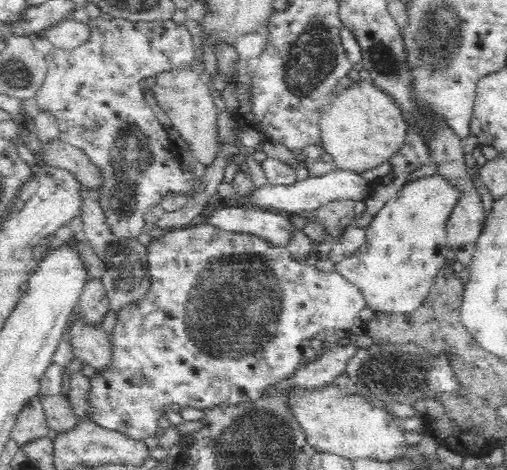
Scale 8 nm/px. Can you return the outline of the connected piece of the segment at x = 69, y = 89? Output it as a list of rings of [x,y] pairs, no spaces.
[[[97,18],[90,19],[87,24],[92,28],[92,40],[90,40],[90,42],[86,42],[86,44],[78,46],[75,50],[54,48],[49,52],[49,55],[45,56],[48,64],[48,74],[44,81],[44,85],[40,88],[40,91],[37,94],[36,99],[41,110],[50,111],[50,113],[58,119],[60,131],[58,136],[59,139],[75,146],[76,148],[82,149],[82,152],[90,160],[90,163],[94,164],[94,167],[98,168],[101,181],[97,190],[99,194],[99,205],[102,211],[104,211],[104,223],[108,225],[108,229],[110,229],[110,233],[112,233],[112,235],[120,238],[118,242],[114,243],[119,244],[119,253],[126,255],[131,252],[130,248],[132,246],[124,245],[123,239],[138,238],[140,234],[145,232],[145,212],[150,208],[150,206],[160,203],[166,194],[172,194],[172,192],[188,195],[197,185],[197,183],[194,182],[196,179],[195,176],[191,172],[184,172],[184,170],[182,170],[182,161],[180,160],[179,155],[180,149],[167,137],[165,126],[158,121],[156,114],[154,114],[154,110],[148,106],[148,102],[146,102],[144,92],[140,86],[140,81],[150,77],[156,78],[157,76],[160,76],[160,74],[168,74],[168,72],[192,72],[192,66],[194,66],[194,62],[196,62],[199,52],[194,46],[194,36],[192,36],[192,34],[190,34],[190,30],[184,26],[184,22],[180,24],[180,22],[176,22],[176,20],[171,18],[168,20],[156,20],[153,22],[131,22],[126,19],[114,18],[110,21],[104,21],[101,18]]]

